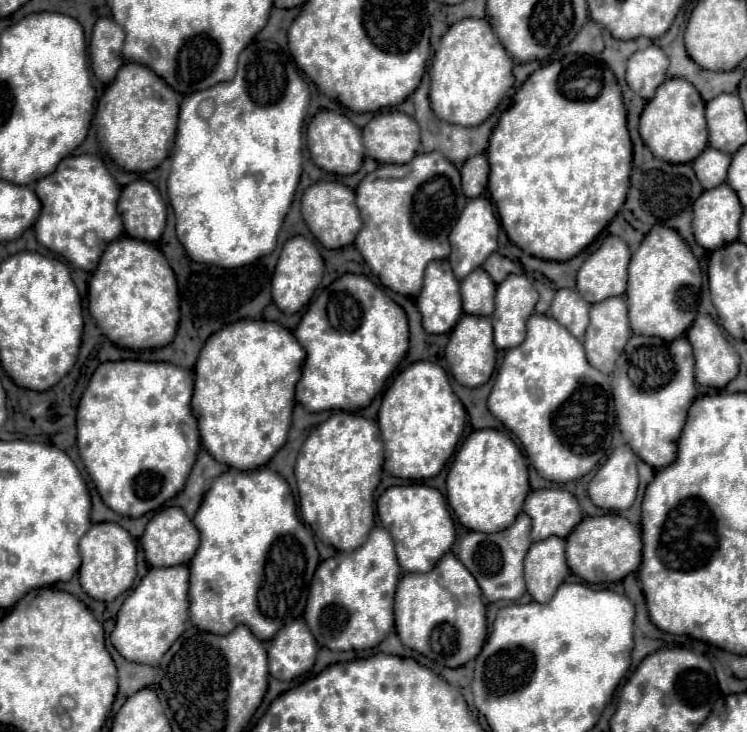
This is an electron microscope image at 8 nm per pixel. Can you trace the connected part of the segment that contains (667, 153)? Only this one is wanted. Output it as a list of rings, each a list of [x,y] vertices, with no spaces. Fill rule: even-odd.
[[[668,79],[658,89],[656,95],[646,103],[640,117],[640,137],[654,157],[668,163],[688,163],[704,151],[708,143],[708,129],[704,119],[704,101],[692,83],[686,79]]]

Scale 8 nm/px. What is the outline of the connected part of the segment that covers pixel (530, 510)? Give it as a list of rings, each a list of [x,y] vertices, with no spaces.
[[[564,489],[530,491],[524,501],[524,513],[532,519],[532,541],[542,541],[552,535],[568,537],[582,519],[576,497]]]

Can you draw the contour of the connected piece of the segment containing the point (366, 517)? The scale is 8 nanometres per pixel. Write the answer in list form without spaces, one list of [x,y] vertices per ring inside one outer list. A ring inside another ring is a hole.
[[[338,411],[324,423],[320,423],[300,447],[294,467],[300,497],[300,515],[322,543],[332,545],[338,551],[352,551],[360,547],[360,543],[364,543],[364,539],[368,537],[368,531],[374,527],[374,489],[380,483],[384,461],[382,449],[384,447],[378,423],[374,419],[366,419],[358,413],[348,411]]]

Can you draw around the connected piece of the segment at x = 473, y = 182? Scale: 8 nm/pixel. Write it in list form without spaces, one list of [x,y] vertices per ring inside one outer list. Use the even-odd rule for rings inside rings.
[[[484,153],[470,157],[462,165],[462,191],[466,197],[478,197],[488,185],[488,159]]]

